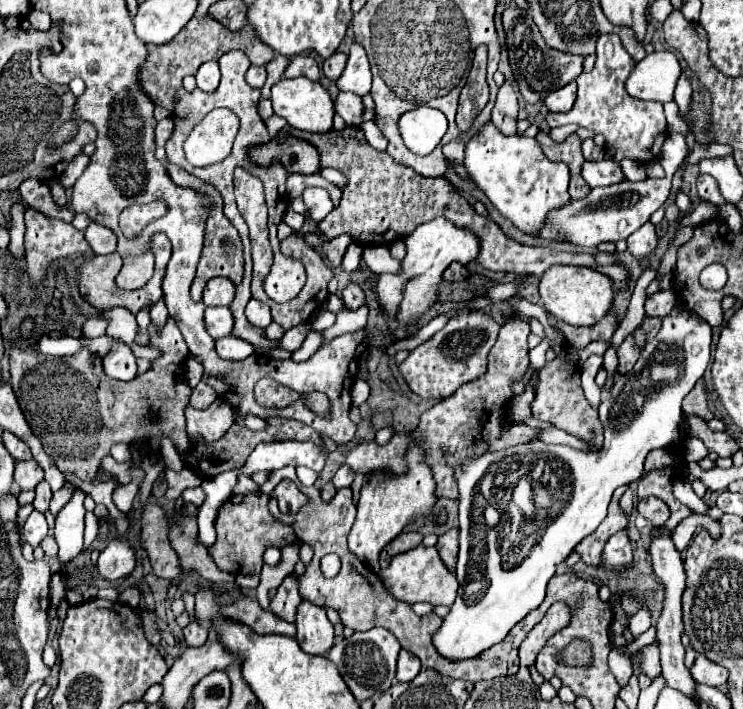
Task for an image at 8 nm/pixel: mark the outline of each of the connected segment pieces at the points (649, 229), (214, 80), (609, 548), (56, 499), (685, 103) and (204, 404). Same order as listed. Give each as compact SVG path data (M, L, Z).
M647 221L641 229L637 229L633 235L627 237L627 251L635 257L635 259L647 259L651 257L651 253L655 251L657 247L657 231L655 231L655 225L651 221Z
M211 61L211 63L203 63L195 75L197 79L197 87L205 93L213 93L219 85L219 65L217 61Z
M619 531L605 543L601 553L601 567L629 571L631 563L633 563L633 547L629 535L625 531Z
M65 483L59 491L55 491L55 493L53 493L53 499L51 499L51 513L53 513L53 515L57 515L57 511L59 511L67 501L69 501L71 491L73 491L73 489L71 489L71 485L69 485L69 483Z
M683 75L677 83L677 89L675 89L675 103L679 105L679 113L683 115L683 119L687 119L685 113L689 109L689 101L691 101L691 85L689 85L687 77Z
M201 381L201 383L193 389L193 393L191 393L191 397L189 397L189 405L196 409L206 409L215 399L217 399L217 395L213 393L213 389Z

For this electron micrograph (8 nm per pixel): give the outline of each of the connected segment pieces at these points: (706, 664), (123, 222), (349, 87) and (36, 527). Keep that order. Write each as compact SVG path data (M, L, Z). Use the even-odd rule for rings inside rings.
M697 657L693 667L691 667L691 675L697 683L705 683L711 687L721 687L727 683L727 671L721 665L715 665L713 661L709 661L707 657Z
M153 201L147 205L132 205L125 208L125 211L119 215L119 227L125 237L137 239L151 221L163 217L165 213L167 213L165 201Z
M357 43L351 45L349 61L347 61L343 75L337 79L337 87L339 87L339 91L351 91L357 95L369 93L369 89L371 89L371 67L369 67L367 53L361 45L357 45Z
M33 511L33 513L29 515L23 531L21 531L21 537L23 537L23 541L27 541L31 547L37 547L45 535L47 535L45 515Z

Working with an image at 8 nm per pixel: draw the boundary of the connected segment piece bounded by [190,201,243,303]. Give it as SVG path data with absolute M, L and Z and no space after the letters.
M213 201L213 211L209 213L209 221L207 221L207 231L205 231L205 247L203 247L203 255L199 261L199 269L195 275L195 281L190 288L190 296L195 303L203 301L203 287L211 277L227 277L233 283L241 283L243 277L243 243L239 237L239 231L231 225L231 221L223 215L223 201L215 203Z

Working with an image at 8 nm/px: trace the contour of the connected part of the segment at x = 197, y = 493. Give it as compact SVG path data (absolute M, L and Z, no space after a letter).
M193 487L193 489L185 489L183 491L183 499L187 501L187 503L193 503L193 505L201 505L203 503L203 489L201 487Z

